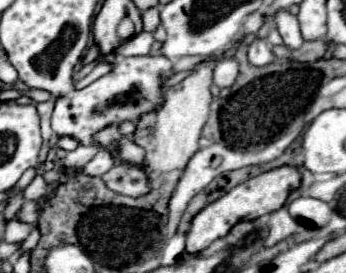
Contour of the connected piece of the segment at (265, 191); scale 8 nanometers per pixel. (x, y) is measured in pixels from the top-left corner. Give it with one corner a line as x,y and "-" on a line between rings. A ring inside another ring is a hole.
280,166
280,168
274,168
274,170
264,172
260,176
254,176
248,182
232,188
222,198
218,198
216,202
208,204
192,220
192,226
190,226
188,238
186,238
186,252
196,254
198,250
206,248
214,240
226,236
230,232
230,228
236,222
240,222
240,220
254,220
254,218
260,218
264,214
270,214
270,212
282,208
286,204
286,198
290,196
290,192
296,190
298,186
300,186
300,172
298,172
298,168
296,166

